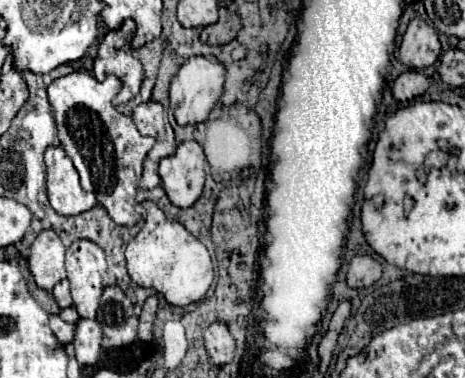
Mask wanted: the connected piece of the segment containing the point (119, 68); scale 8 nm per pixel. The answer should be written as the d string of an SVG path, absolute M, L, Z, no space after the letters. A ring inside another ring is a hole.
M126 20L118 30L110 30L98 48L98 58L104 60L106 72L122 80L122 90L112 100L114 106L126 104L130 98L134 98L140 92L140 84L144 78L142 64L130 48L134 30L134 20Z

